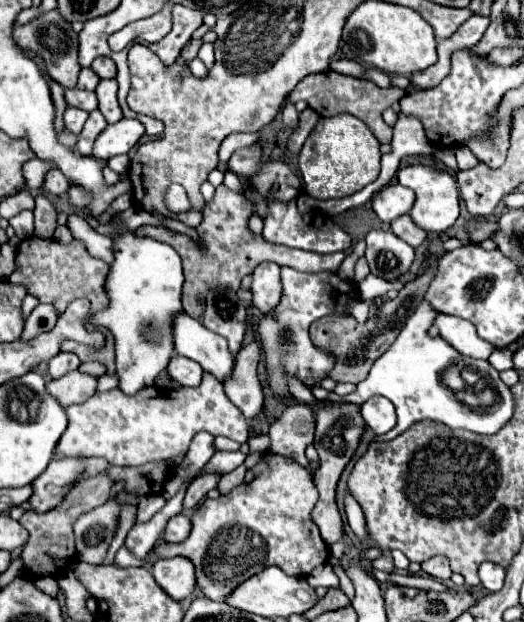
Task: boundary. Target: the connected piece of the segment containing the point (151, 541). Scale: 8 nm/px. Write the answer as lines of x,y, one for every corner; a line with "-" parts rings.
184,486
174,498
170,498
170,500
166,502
166,506
150,518
150,522
138,524
138,526
134,526
134,528
128,532
128,536
126,536
126,540
124,540
124,546
126,546
136,558
144,560
146,554
148,554
148,552
152,550
152,546
156,544
158,536
164,532
166,522
168,522
174,514
182,512
184,492
186,492
186,486

